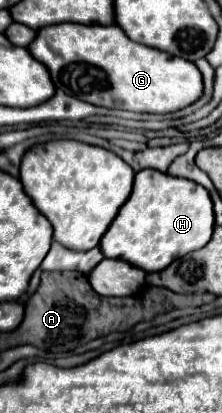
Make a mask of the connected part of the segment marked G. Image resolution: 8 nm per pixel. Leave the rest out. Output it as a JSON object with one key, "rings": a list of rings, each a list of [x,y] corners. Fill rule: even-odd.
{"rings":[[[58,23],[36,31],[36,39],[28,45],[34,59],[44,63],[50,71],[56,89],[68,91],[92,105],[122,109],[122,107],[144,107],[150,111],[140,113],[172,113],[194,103],[202,95],[202,75],[198,67],[182,57],[172,57],[158,49],[130,41],[118,25],[78,25]]]}

